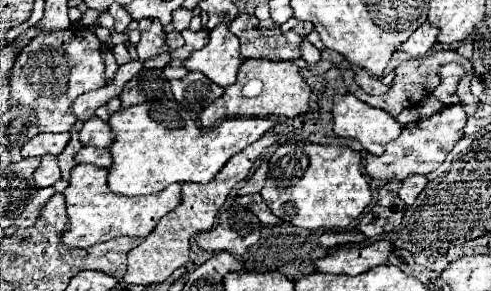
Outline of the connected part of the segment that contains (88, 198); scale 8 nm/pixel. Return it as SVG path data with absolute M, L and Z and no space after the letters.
M75 165L71 171L69 187L63 191L67 199L67 215L71 219L69 231L61 235L61 241L69 247L91 247L121 235L147 237L161 217L173 211L181 203L181 183L173 183L157 195L145 197L121 197L115 195L107 185L107 169L97 165Z

